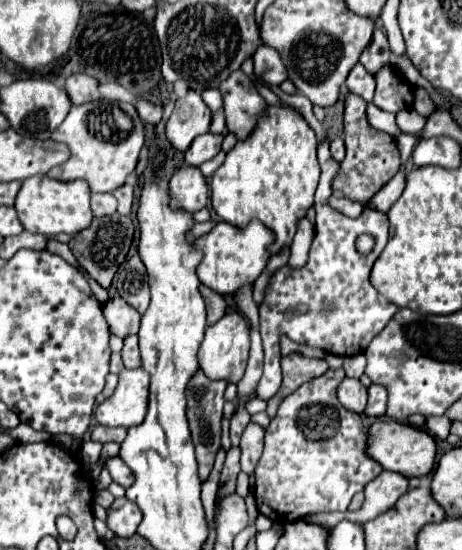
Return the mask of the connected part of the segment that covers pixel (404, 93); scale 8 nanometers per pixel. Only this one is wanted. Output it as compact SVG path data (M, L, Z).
M390 66L380 68L376 72L376 94L374 94L374 104L380 110L398 114L400 110L408 110L414 104L414 90L408 86L408 82Z

